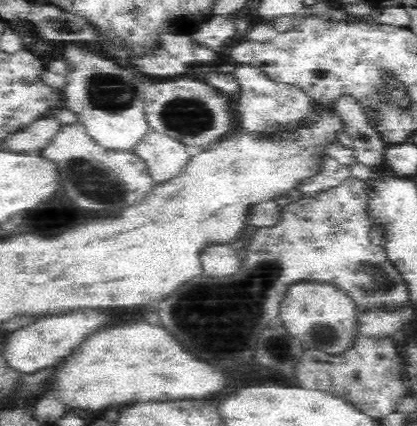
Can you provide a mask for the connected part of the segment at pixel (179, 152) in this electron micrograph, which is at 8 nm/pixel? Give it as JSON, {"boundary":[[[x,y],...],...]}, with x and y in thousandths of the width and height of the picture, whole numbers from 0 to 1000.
{"boundary":[[[360,310],[319,354],[353,392],[357,413],[374,434],[405,427],[429,413],[458,376],[460,357],[427,333]]]}

